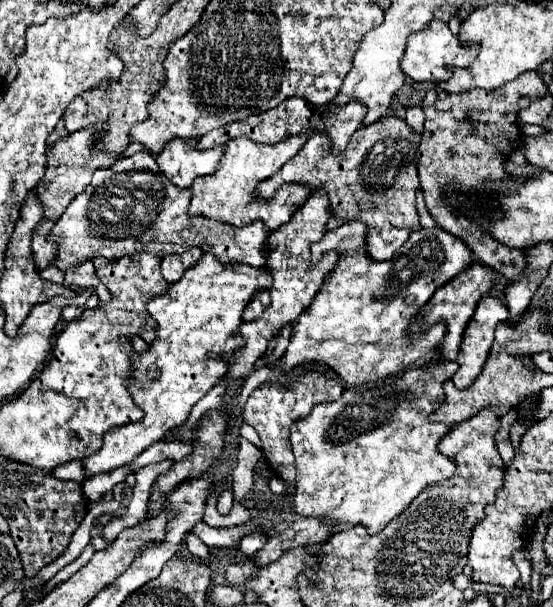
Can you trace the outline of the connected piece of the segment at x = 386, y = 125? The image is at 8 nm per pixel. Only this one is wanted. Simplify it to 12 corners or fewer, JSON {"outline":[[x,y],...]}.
{"outline":[[389,116],[339,156],[311,134],[255,196],[325,190],[339,222],[367,226],[391,260],[419,230],[417,136]]}

